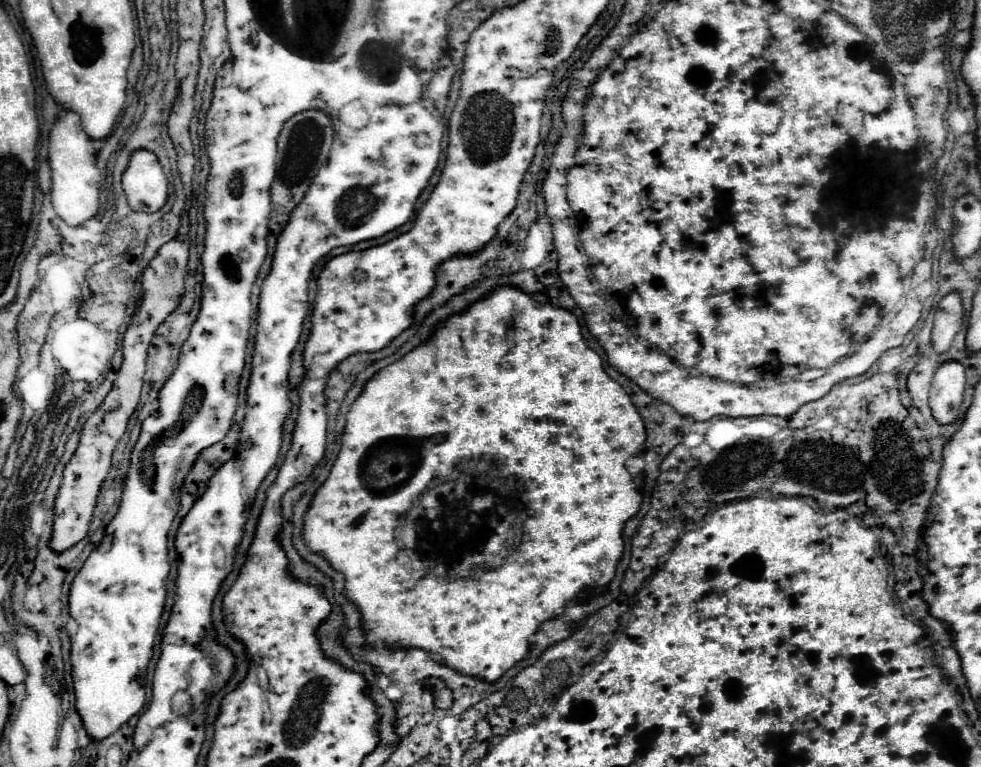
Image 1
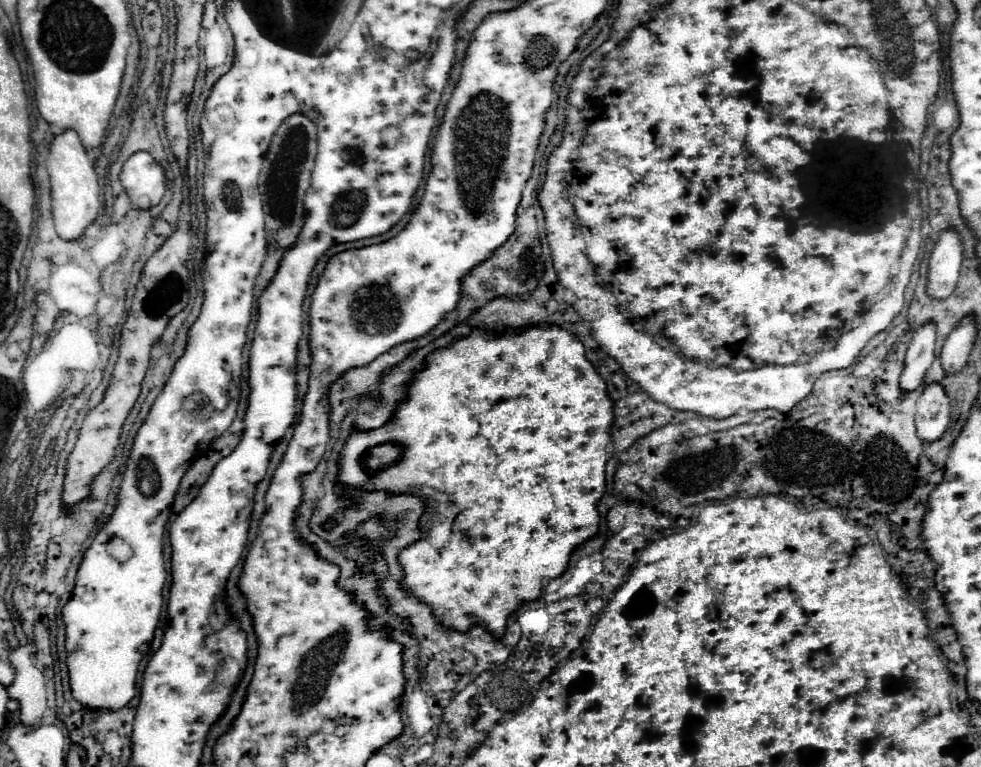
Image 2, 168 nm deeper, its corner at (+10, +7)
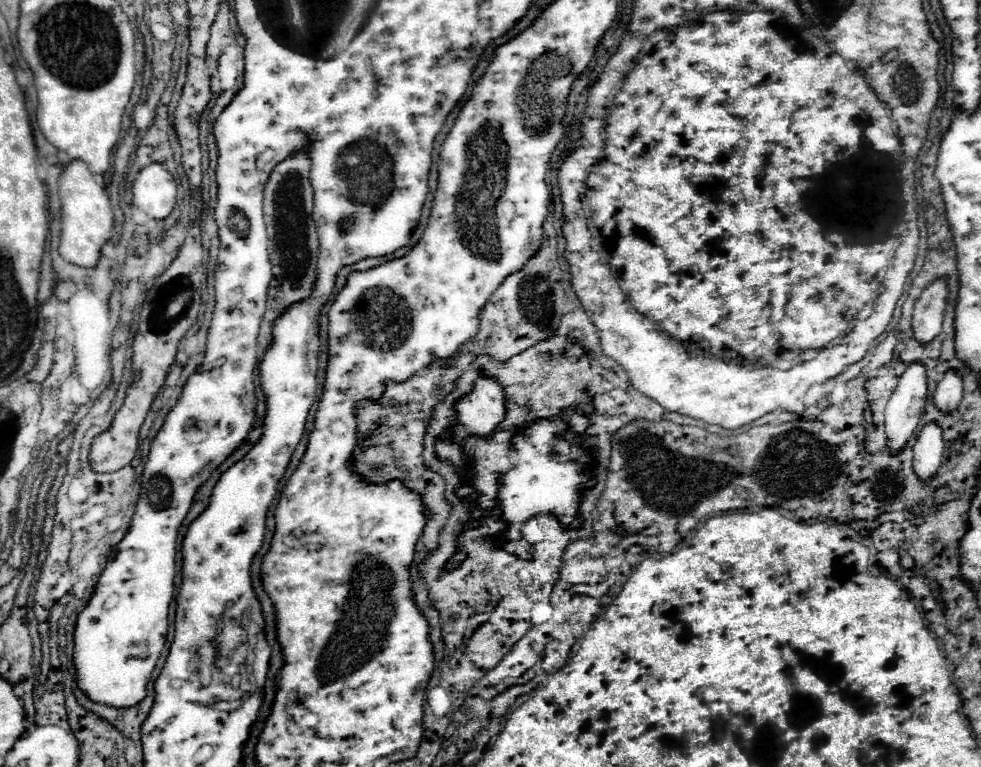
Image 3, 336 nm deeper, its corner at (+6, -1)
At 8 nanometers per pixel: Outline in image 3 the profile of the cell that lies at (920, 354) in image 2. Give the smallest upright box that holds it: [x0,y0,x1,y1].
[886,364,926,454]

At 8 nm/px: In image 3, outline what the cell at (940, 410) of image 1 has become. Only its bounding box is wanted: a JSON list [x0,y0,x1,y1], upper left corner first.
[914,424,944,480]

